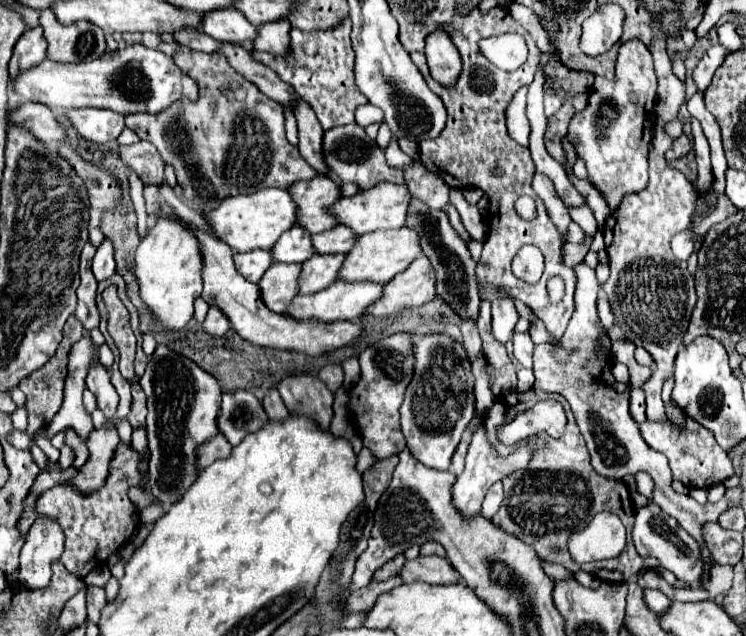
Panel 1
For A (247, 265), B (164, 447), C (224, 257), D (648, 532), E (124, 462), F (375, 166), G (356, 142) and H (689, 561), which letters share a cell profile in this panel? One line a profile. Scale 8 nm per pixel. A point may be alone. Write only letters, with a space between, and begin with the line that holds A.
A
B
C
D H
E
F G

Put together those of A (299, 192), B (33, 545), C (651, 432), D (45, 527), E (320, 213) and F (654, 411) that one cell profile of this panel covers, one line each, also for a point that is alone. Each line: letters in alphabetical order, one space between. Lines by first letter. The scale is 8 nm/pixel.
A E
B D
C
F

